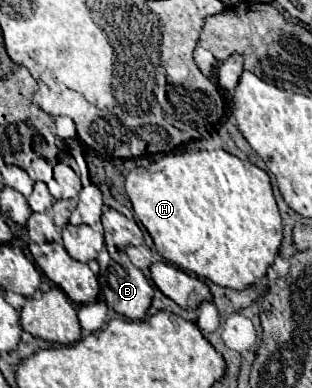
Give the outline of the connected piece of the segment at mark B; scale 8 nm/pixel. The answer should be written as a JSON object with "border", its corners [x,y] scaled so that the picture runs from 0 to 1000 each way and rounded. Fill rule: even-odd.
{"border":[[[327,644],[314,655],[314,680],[321,680],[321,706],[314,706],[314,727],[321,727],[321,747],[333,758],[333,773],[346,789],[359,789],[378,809],[417,820],[417,825],[442,825],[462,820],[481,784],[487,784],[487,763],[494,763],[494,742],[487,732],[468,722],[468,711],[417,675],[417,665],[404,660],[404,649],[372,644]]]}

